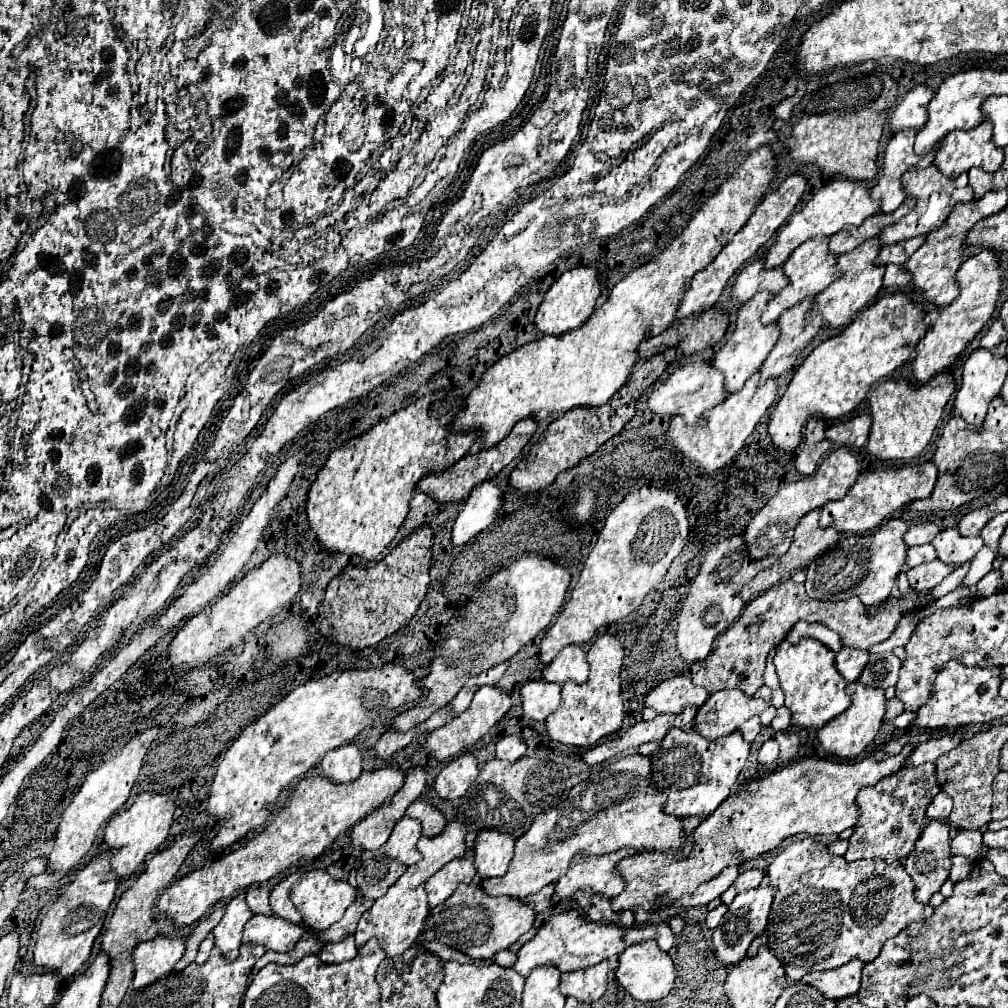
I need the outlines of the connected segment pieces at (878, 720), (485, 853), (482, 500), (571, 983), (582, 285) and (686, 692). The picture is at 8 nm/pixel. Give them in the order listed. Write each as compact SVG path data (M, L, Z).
M855 681L855 683L847 683L847 695L851 695L849 709L843 711L833 721L829 721L825 727L821 727L817 737L829 753L843 757L843 759L855 759L873 743L873 739L885 719L885 691Z
M481 831L475 839L475 867L481 879L505 875L513 859L515 837L499 831Z
M483 481L479 487L475 487L471 495L465 499L465 505L455 521L453 537L451 537L453 545L463 545L471 537L487 529L495 521L501 507L503 507L503 499L497 483Z
M601 961L587 969L577 969L575 973L561 975L561 993L565 997L577 997L585 1003L595 1003L607 989L609 963Z
M573 267L565 271L545 293L539 305L535 325L545 335L561 335L581 327L593 313L597 299L601 297L601 273L595 267Z
M673 677L651 687L643 703L657 713L681 713L685 705L699 707L707 701L707 697L707 691L703 687L695 687L689 677Z

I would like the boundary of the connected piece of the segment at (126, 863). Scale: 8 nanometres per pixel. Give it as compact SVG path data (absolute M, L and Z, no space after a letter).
M141 793L135 803L123 811L119 811L105 829L105 845L115 851L111 857L111 867L119 877L129 877L135 873L139 863L143 863L149 855L157 853L159 845L167 839L169 827L175 815L175 801L165 793Z

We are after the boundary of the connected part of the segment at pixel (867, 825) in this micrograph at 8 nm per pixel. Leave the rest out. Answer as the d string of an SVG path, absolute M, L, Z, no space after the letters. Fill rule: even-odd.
M933 763L899 769L897 773L891 773L891 777L883 777L877 785L861 789L855 799L859 821L853 825L849 849L843 857L847 861L883 859L889 863L905 859L915 849L921 827L925 825L925 809L939 791Z

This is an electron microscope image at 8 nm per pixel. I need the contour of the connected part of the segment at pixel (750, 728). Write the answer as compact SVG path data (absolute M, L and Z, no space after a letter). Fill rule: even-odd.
M751 717L747 723L741 725L741 733L743 733L743 739L747 743L753 743L753 739L759 735L761 731L761 723L759 723L759 717Z

